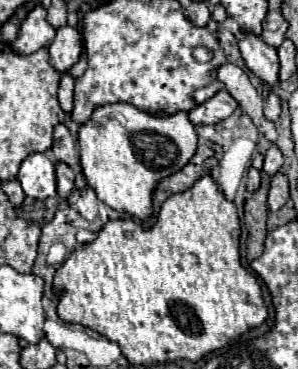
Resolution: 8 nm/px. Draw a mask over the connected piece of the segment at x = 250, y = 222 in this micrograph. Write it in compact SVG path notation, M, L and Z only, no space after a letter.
M261 173L261 187L245 201L245 225L249 231L247 237L247 259L253 261L263 253L263 243L265 243L265 221L267 221L267 193L269 193L269 183L271 177Z

